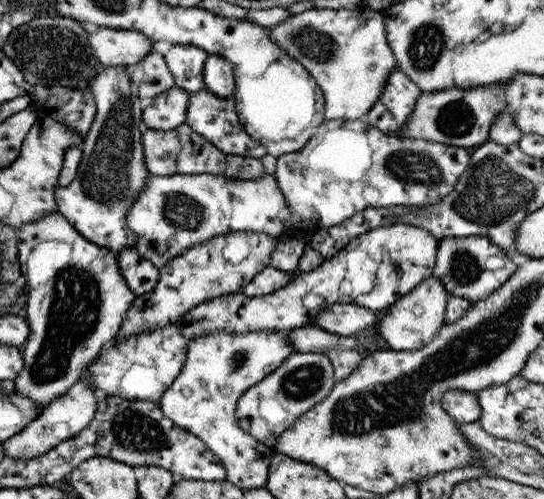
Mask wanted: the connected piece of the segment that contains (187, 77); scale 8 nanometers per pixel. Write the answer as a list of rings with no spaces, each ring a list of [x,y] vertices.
[[[172,45],[163,55],[163,60],[173,76],[174,85],[186,92],[203,90],[201,71],[207,55],[206,51],[195,45]]]

